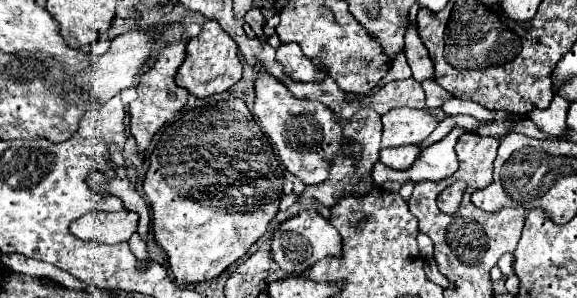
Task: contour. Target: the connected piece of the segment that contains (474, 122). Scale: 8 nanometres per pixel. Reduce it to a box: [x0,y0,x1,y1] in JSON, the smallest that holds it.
[451,115,491,131]

